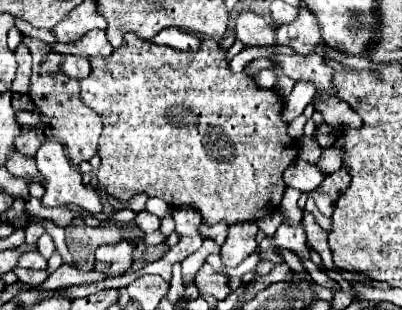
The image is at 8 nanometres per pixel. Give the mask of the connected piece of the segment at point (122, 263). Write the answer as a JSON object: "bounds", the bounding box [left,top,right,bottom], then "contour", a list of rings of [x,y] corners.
{"bounds":[96,241,134,275],"contour":[[[128,241],[98,247],[96,249],[96,271],[108,273],[108,275],[126,273],[134,263],[132,251],[134,251],[134,247]]]}

